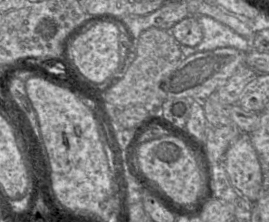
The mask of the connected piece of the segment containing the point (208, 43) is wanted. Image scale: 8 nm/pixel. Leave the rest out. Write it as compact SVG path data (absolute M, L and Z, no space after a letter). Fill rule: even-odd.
M198 16L197 21L202 29L202 41L195 47L180 45L183 57L218 48L235 48L242 52L250 51L250 39L247 39L224 24L208 16Z

